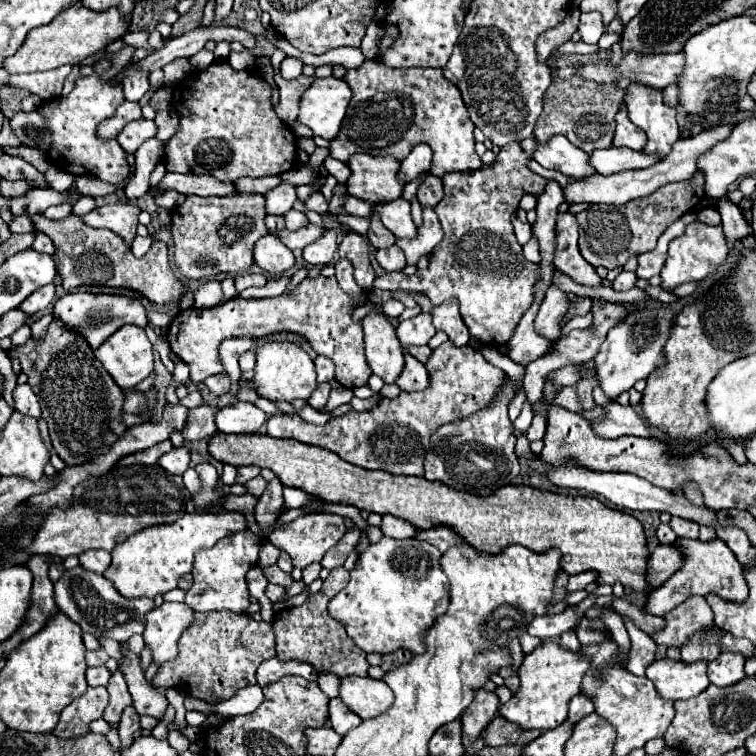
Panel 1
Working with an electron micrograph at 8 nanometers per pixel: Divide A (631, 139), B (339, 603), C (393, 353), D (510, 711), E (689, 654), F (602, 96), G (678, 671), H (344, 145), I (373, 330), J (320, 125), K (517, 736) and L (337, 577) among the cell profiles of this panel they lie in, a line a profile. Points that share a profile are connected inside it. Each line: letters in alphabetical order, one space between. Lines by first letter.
A
B
C I
D
E
F
G
H
J
K
L

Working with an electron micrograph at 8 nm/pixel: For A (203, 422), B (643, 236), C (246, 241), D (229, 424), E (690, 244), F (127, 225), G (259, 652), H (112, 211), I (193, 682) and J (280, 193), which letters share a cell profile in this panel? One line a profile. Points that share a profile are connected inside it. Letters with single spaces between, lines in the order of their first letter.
A
B
C
D
E
F H
G I
J

